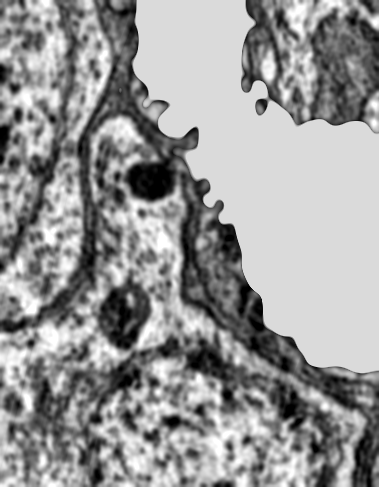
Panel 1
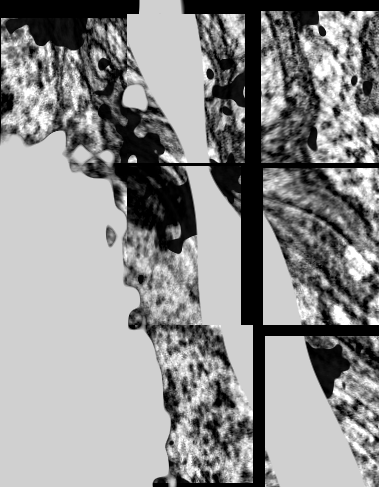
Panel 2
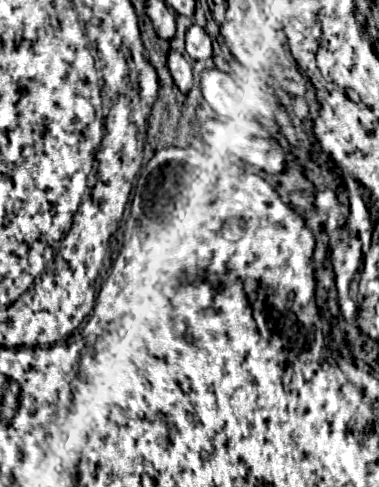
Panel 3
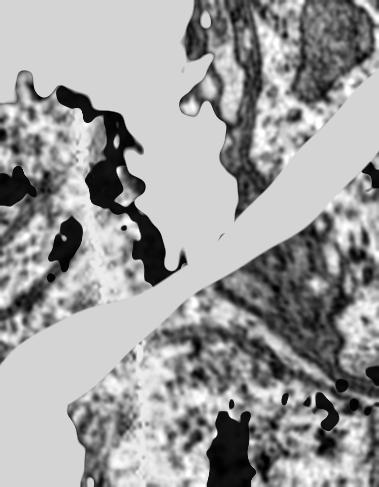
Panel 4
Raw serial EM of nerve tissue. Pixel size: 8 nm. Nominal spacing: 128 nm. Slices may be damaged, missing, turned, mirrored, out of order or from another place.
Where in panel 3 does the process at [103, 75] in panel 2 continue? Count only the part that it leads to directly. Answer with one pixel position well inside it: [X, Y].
[181, 71]

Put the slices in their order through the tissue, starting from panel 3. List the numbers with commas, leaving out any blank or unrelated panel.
3, 2, 4, 1

